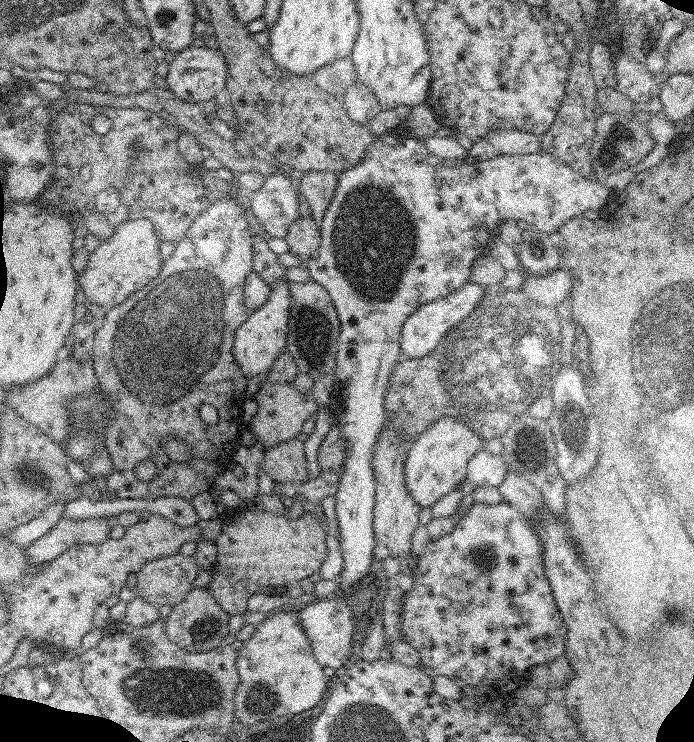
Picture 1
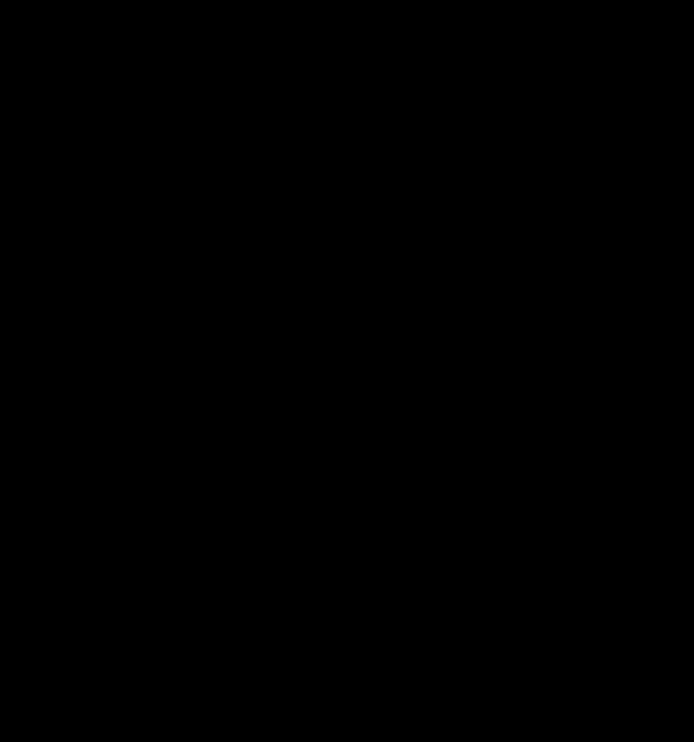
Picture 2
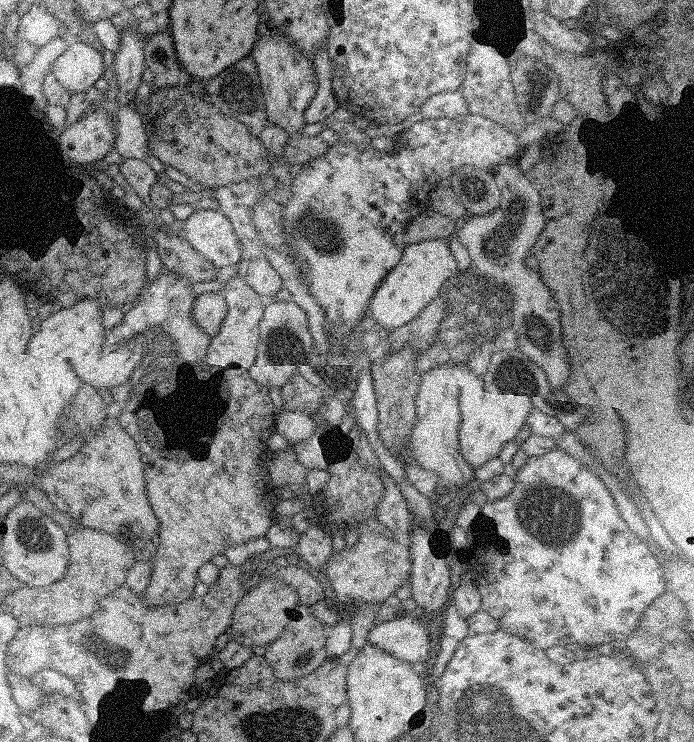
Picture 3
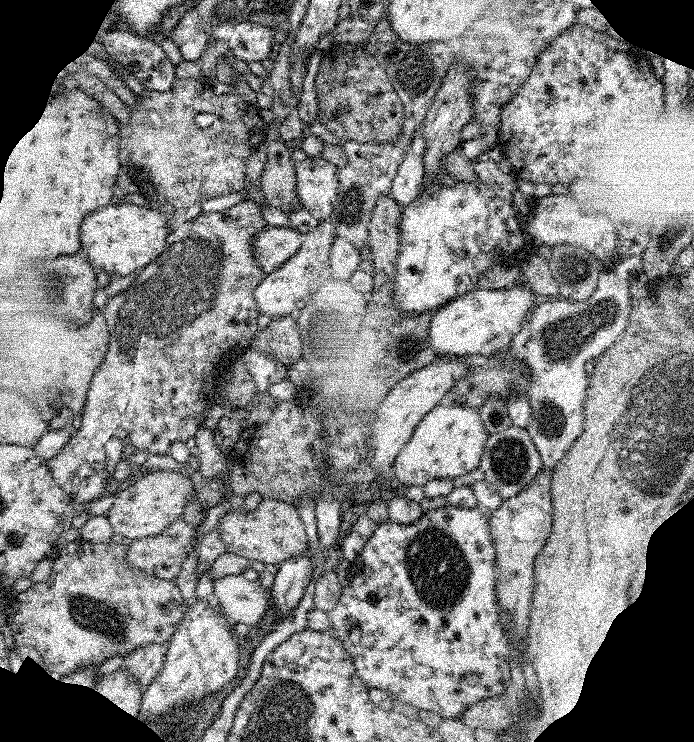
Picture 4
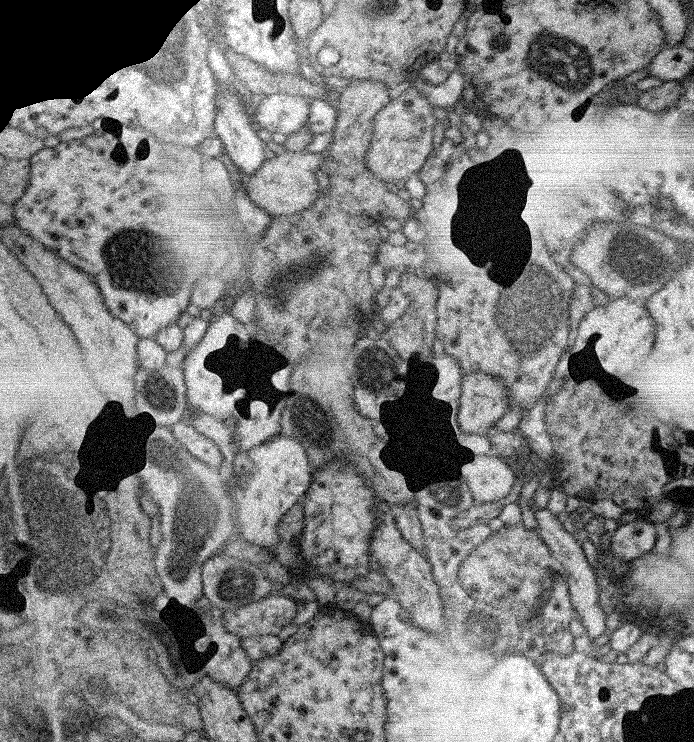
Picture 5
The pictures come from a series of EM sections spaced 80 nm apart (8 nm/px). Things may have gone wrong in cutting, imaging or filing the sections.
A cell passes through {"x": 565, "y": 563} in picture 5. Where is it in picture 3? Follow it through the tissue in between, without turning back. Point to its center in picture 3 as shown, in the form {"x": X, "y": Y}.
{"x": 129, "y": 65}

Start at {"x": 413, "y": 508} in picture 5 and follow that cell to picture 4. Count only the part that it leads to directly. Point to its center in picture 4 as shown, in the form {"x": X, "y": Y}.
{"x": 406, "y": 185}

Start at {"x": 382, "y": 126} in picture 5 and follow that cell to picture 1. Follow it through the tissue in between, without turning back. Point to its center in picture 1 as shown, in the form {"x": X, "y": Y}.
{"x": 167, "y": 580}

